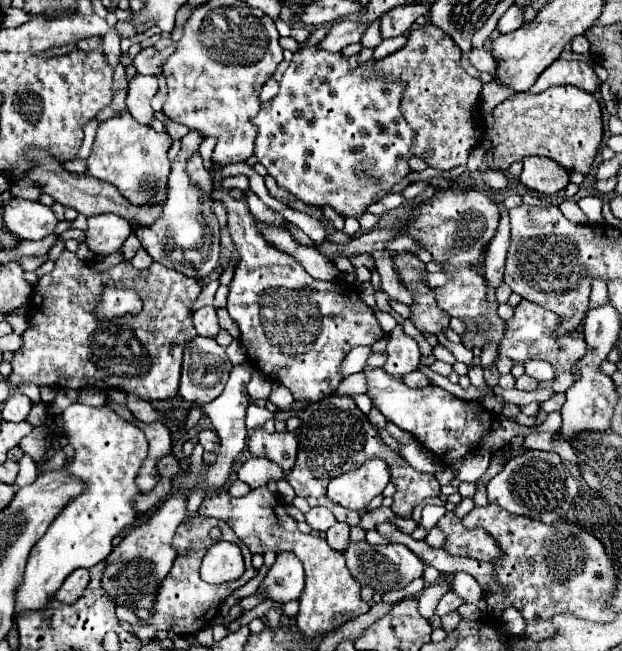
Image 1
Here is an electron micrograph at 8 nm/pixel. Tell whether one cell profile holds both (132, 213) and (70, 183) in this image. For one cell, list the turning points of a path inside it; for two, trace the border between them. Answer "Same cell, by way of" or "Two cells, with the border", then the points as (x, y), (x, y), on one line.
Same cell, by way of (123, 211), (101, 207)

